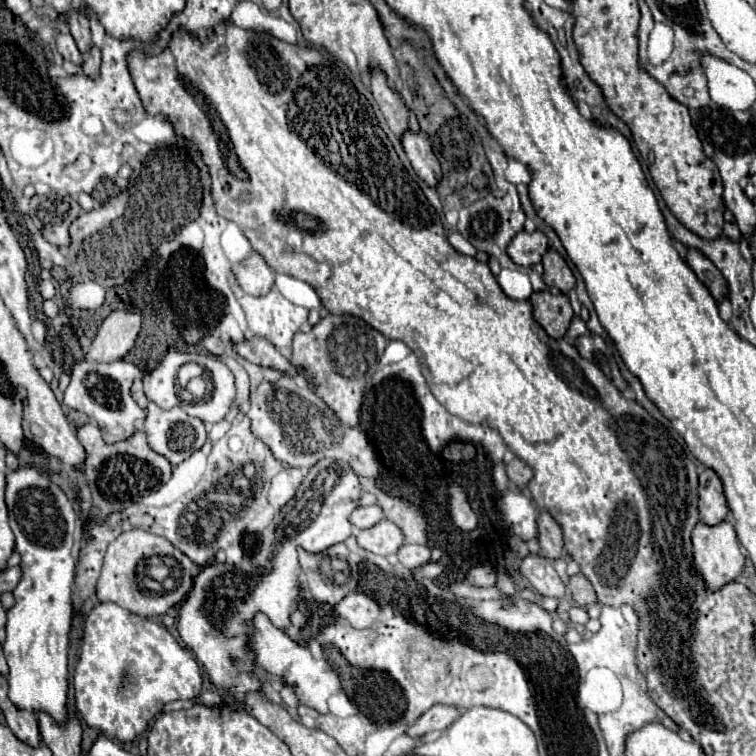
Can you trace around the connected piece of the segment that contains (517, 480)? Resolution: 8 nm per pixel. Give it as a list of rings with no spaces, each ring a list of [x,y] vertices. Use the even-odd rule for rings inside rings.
[[[514,458],[510,464],[506,464],[506,474],[516,486],[526,486],[532,478],[532,470],[520,458]]]

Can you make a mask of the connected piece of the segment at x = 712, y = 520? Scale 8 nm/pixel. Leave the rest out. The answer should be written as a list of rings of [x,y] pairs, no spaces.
[[[706,468],[700,474],[700,488],[698,488],[698,512],[704,524],[708,526],[716,526],[722,520],[726,520],[728,516],[728,504],[722,492],[722,482],[718,478],[718,474],[710,468]]]

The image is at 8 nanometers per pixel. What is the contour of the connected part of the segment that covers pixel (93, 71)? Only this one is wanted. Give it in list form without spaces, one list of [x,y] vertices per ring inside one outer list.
[[[92,46],[92,50],[86,54],[82,64],[82,74],[86,78],[96,78],[96,74],[100,74],[100,48]]]

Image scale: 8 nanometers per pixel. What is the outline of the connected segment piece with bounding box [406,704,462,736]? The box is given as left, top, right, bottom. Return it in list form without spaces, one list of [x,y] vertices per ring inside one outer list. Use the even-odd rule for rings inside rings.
[[[438,704],[438,706],[432,706],[428,712],[424,712],[406,732],[408,732],[410,736],[424,736],[424,734],[436,732],[436,730],[444,730],[444,728],[448,728],[460,714],[462,714],[462,710],[456,708],[456,706]]]

